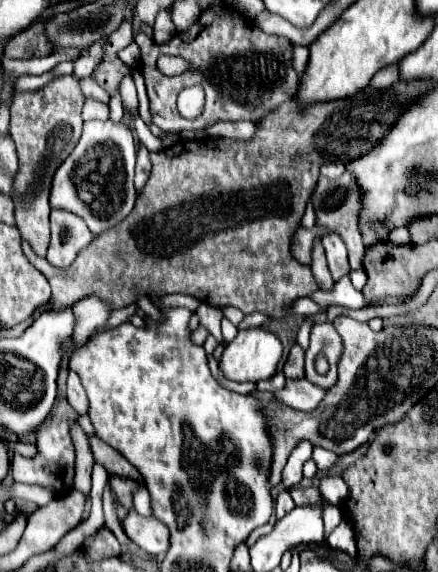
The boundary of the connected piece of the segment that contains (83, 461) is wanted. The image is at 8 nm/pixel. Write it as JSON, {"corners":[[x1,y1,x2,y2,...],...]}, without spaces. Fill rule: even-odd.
{"corners":[[75,425,73,429,73,443,77,449,77,463,75,463,75,485,73,489,81,489,83,493,91,489,91,469,95,465,95,459,91,455,91,447,89,447,89,437,81,431,79,425]]}

